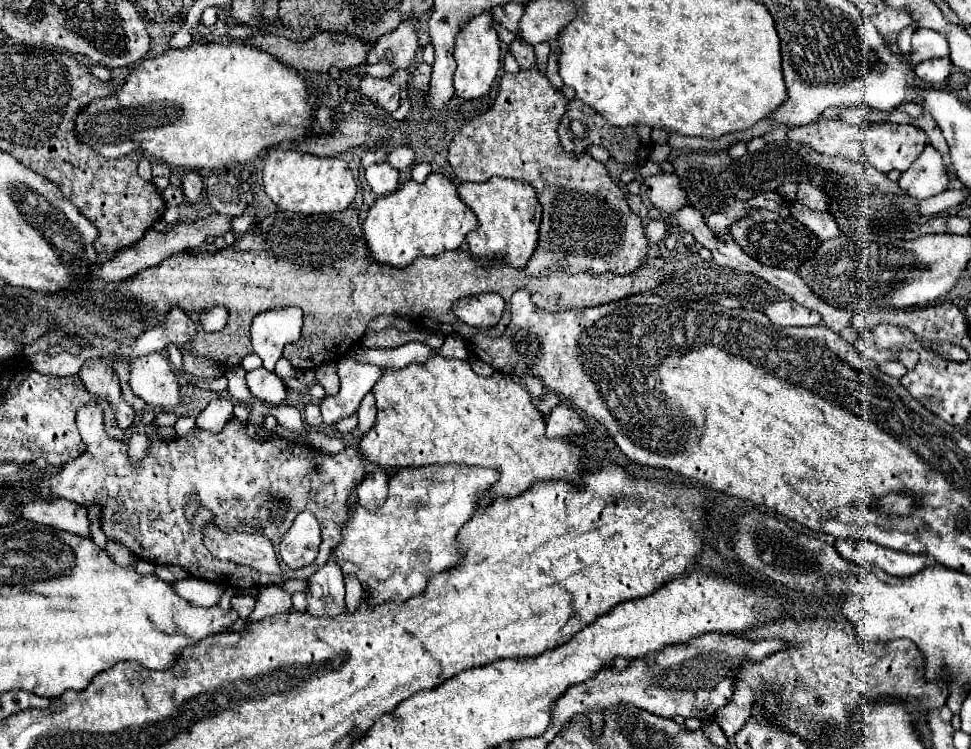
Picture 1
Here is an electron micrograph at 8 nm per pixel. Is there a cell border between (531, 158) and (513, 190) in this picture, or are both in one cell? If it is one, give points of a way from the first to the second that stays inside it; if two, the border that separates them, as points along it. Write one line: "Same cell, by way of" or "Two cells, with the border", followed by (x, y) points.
Two cells, with the border (457, 182), (480, 183), (487, 182), (493, 177), (500, 177), (527, 182), (536, 189), (538, 198), (542, 203), (543, 218), (536, 253), (525, 268)

